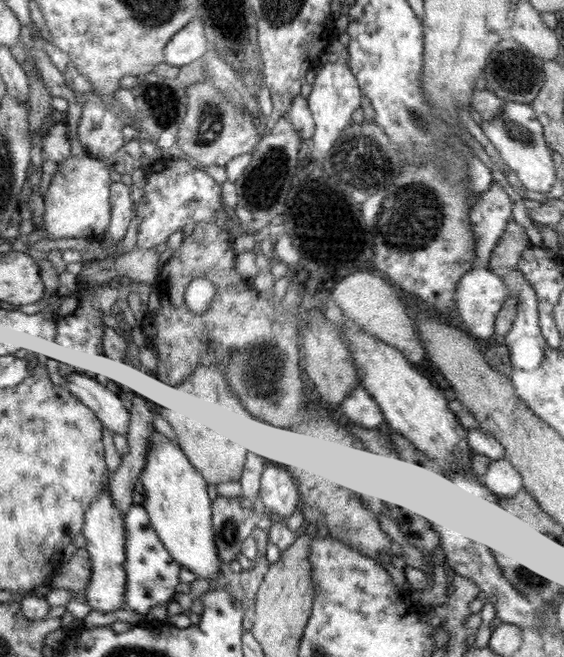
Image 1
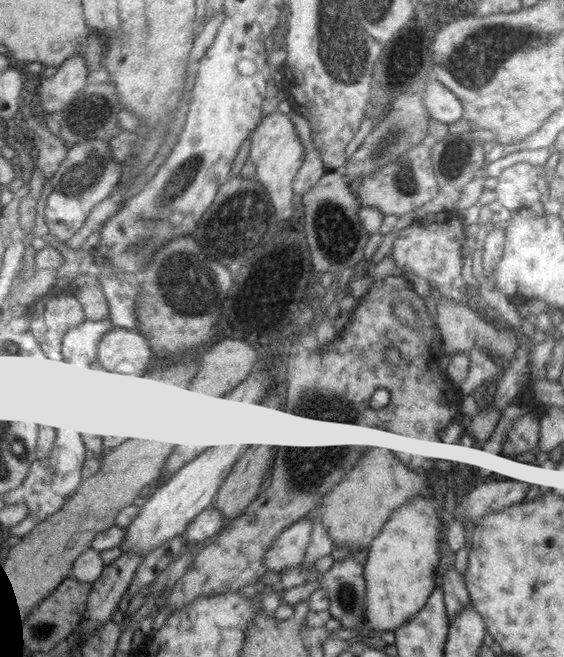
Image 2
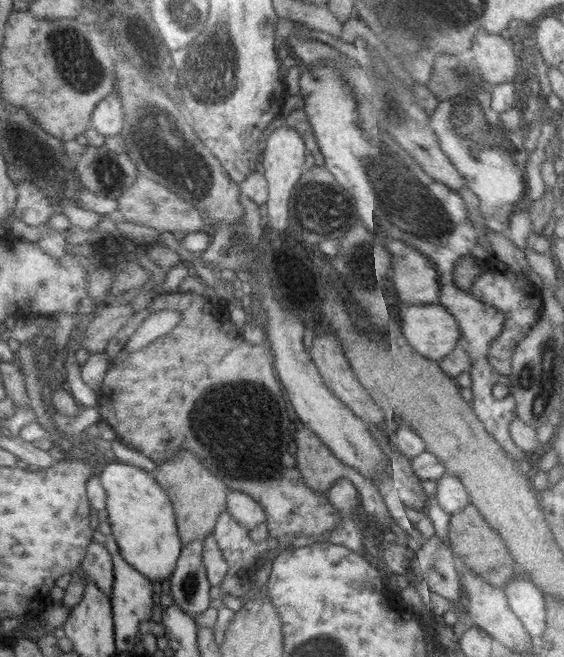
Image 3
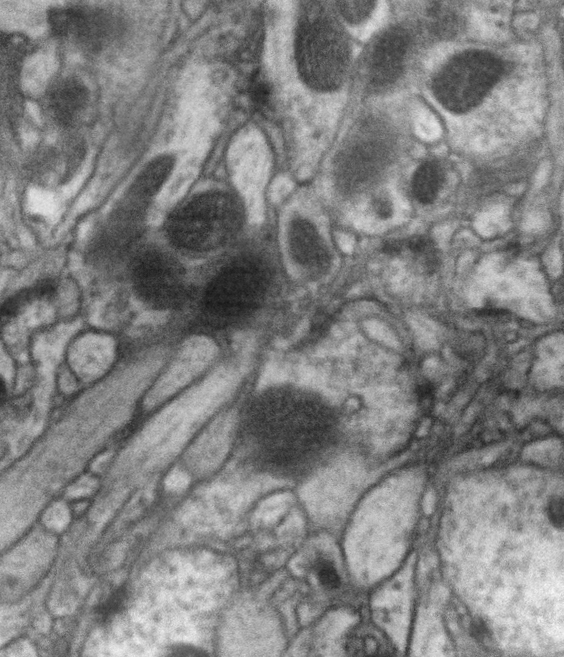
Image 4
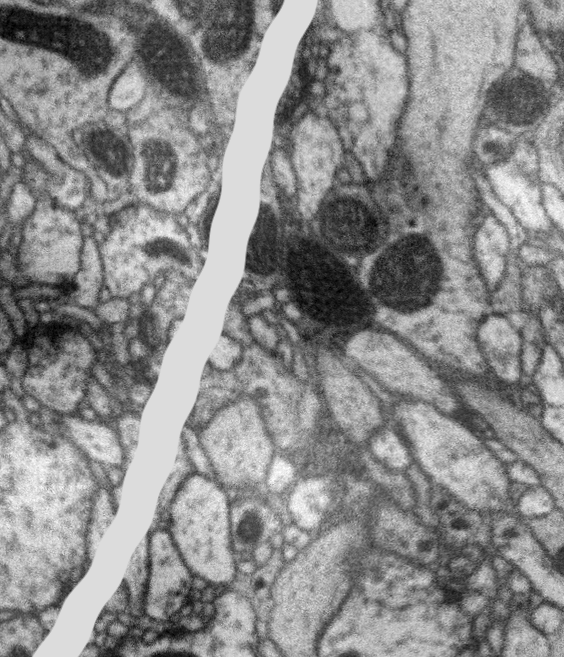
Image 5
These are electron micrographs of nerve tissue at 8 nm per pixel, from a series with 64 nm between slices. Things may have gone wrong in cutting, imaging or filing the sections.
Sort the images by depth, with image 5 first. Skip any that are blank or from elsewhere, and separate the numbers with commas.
5, 1, 2, 4, 3

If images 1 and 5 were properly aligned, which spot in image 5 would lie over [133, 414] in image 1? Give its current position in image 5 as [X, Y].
[125, 438]

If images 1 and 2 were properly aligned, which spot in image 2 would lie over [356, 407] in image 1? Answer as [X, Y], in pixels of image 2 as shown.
[214, 518]

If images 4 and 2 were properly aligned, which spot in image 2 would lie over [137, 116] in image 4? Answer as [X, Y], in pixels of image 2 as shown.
[164, 119]

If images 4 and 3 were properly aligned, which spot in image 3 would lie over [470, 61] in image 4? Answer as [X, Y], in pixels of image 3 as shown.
[75, 38]

